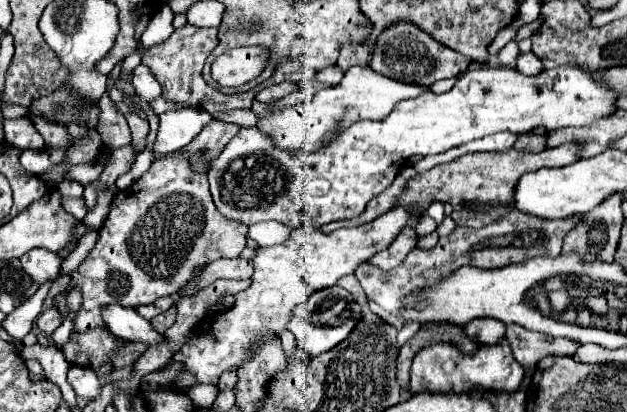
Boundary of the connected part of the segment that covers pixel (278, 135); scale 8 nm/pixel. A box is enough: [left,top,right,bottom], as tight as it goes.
[251,66,427,152]

